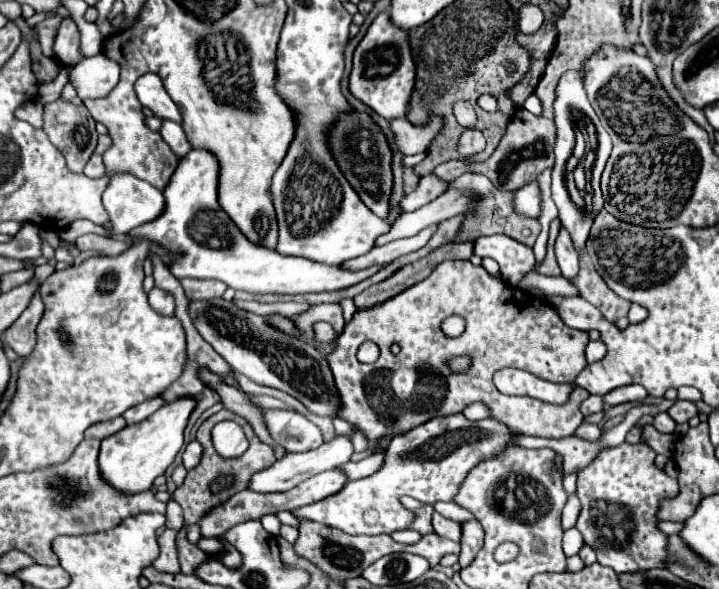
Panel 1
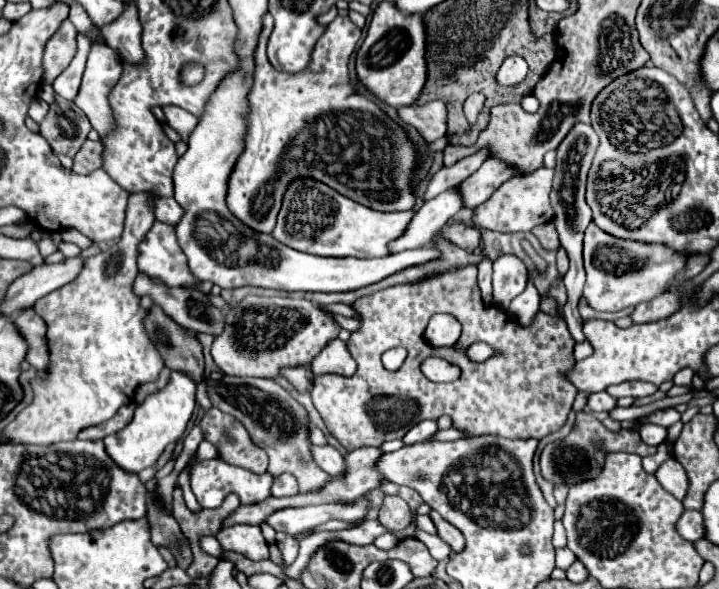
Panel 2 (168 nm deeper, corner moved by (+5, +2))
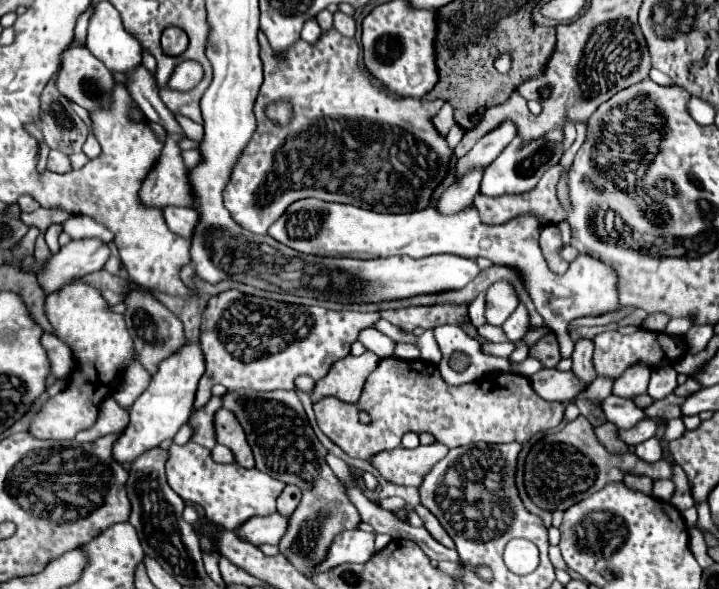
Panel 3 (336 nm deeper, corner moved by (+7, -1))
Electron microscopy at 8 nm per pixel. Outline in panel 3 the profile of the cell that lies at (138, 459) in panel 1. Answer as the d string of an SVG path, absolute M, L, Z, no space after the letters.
M188 342L176 354L168 356L158 372L152 376L150 386L138 400L130 406L130 424L114 442L112 454L120 464L132 464L144 452L160 446L162 440L174 438L182 424L188 422L190 412L194 410L194 396L198 388L198 380L204 374L204 354L198 344Z

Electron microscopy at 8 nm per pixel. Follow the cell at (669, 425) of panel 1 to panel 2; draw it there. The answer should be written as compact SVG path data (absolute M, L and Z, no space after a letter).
M642 425L640 427L640 437L644 443L648 445L660 445L662 441L666 441L666 429L660 425Z

